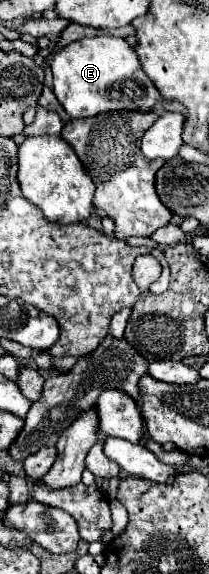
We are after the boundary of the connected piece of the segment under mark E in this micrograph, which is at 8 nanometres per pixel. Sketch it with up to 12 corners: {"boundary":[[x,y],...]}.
{"boundary":[[102,35],[58,49],[52,91],[72,119],[160,99],[132,47]]}

